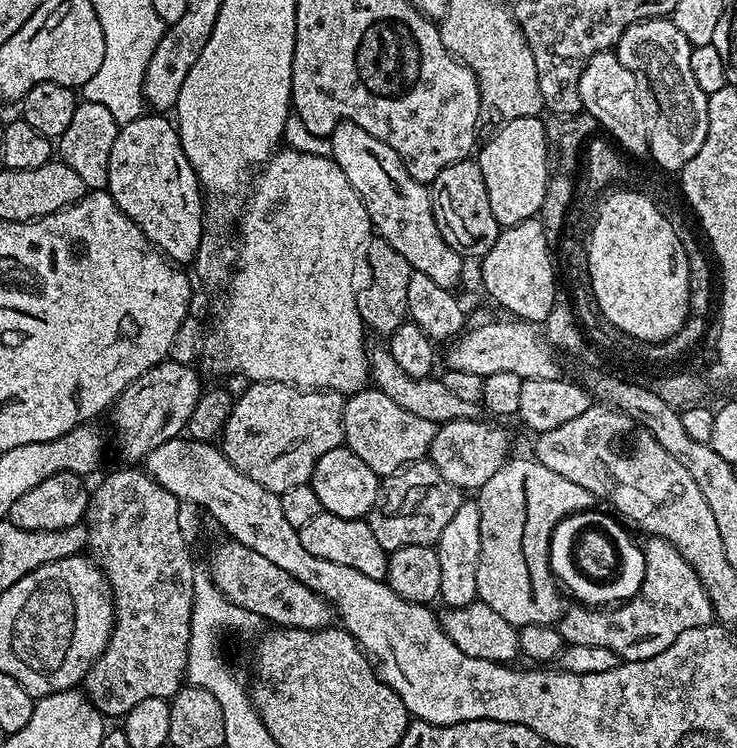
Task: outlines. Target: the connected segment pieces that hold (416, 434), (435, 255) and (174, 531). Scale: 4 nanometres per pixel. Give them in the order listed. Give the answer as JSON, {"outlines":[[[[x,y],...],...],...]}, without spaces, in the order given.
{"outlines":[[[[365,386],[360,391],[351,393],[344,402],[344,444],[381,478],[394,474],[416,460],[425,459],[434,442],[437,427],[430,418],[418,418],[417,415],[410,414],[410,410],[402,410],[402,406],[397,406],[391,398],[386,398],[386,394],[382,394],[375,386]]],[[[343,120],[334,126],[330,139],[331,158],[342,166],[342,174],[346,174],[358,198],[362,198],[362,206],[366,206],[375,235],[394,246],[394,250],[410,262],[414,272],[428,275],[433,282],[438,282],[438,286],[455,289],[466,260],[442,238],[432,209],[431,191],[410,175],[406,166],[402,166],[402,158],[398,158],[386,142],[378,142],[374,134],[366,134],[362,126]]],[[[124,467],[128,468],[120,468],[117,472],[110,473],[97,488],[94,488],[88,502],[88,510],[86,513],[86,527],[88,529],[86,552],[92,563],[97,564],[104,572],[104,577],[108,580],[108,587],[112,592],[112,604],[116,607],[116,624],[112,628],[108,645],[102,650],[100,657],[92,664],[92,669],[84,675],[82,685],[89,702],[91,702],[94,707],[99,710],[100,715],[105,718],[111,718],[111,716],[122,718],[127,712],[134,710],[134,706],[138,706],[138,702],[142,702],[146,698],[162,698],[163,700],[168,700],[180,691],[182,685],[185,683],[188,670],[190,618],[192,617],[192,599],[194,598],[194,578],[192,577],[194,571],[194,565],[192,565],[193,549],[184,541],[181,532],[178,531],[178,506],[180,505],[180,501],[176,499],[174,494],[170,494],[170,490],[158,486],[158,482],[154,482],[154,478],[139,467]]]]}

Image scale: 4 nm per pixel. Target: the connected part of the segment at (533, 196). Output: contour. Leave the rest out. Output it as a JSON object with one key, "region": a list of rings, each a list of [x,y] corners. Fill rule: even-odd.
{"region":[[[540,116],[514,118],[499,125],[496,133],[483,144],[478,152],[482,179],[486,182],[486,194],[490,194],[490,210],[504,228],[523,220],[533,219],[546,198],[548,163],[546,162],[546,130]]]}

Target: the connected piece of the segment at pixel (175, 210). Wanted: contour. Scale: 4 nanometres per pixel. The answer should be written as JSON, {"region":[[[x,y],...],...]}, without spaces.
{"region":[[[145,114],[134,122],[119,125],[114,147],[110,150],[110,170],[106,189],[114,202],[146,234],[150,243],[177,266],[195,261],[200,239],[204,233],[204,202],[202,189],[186,154],[182,150],[176,125],[167,115]]]}

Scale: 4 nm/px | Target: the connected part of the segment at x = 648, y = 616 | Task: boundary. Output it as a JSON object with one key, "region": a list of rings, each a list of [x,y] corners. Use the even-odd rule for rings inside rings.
{"region":[[[654,536],[645,541],[642,544],[644,577],[636,595],[607,610],[600,606],[565,607],[558,621],[565,645],[606,646],[606,650],[614,650],[621,661],[645,660],[662,654],[685,630],[713,623],[712,603],[694,566],[678,554],[669,540]]]}

